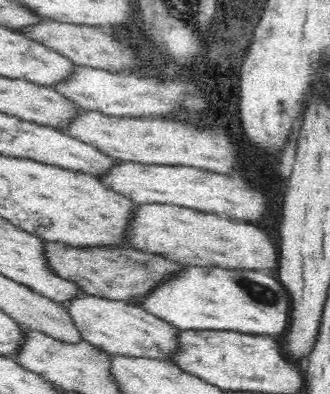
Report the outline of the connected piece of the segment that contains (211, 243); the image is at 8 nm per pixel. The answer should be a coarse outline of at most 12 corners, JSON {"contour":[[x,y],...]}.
{"contour":[[138,204],[130,247],[180,266],[269,272],[274,241],[240,222]]}

